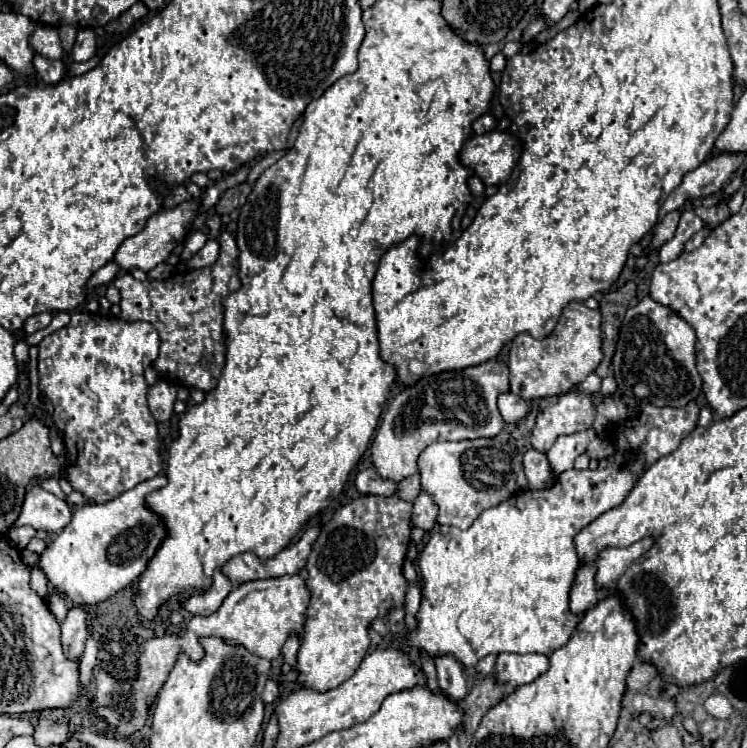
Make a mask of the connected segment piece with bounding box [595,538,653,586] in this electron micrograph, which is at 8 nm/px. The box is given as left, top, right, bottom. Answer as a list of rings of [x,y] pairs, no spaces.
[[[645,538],[641,542],[635,542],[633,546],[629,548],[607,548],[599,554],[599,560],[597,560],[597,574],[595,574],[595,580],[599,586],[609,586],[613,584],[617,578],[623,576],[625,568],[635,560],[639,558],[645,550],[649,550],[653,544],[653,538]]]

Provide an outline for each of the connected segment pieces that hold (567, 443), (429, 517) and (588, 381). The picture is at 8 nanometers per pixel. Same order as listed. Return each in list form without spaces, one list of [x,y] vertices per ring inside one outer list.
[[[591,428],[583,430],[583,432],[577,432],[577,434],[571,434],[571,436],[559,436],[555,440],[553,448],[547,452],[547,458],[549,458],[549,464],[551,464],[553,472],[561,474],[565,470],[571,470],[575,458],[585,452],[587,444],[593,438],[595,438],[595,432]]]
[[[421,492],[413,502],[413,526],[419,526],[429,532],[435,526],[435,518],[437,518],[437,504],[427,492]]]
[[[593,372],[593,374],[589,374],[587,378],[585,378],[585,382],[581,382],[579,386],[575,386],[577,390],[583,390],[583,392],[587,392],[587,394],[591,394],[591,396],[597,396],[599,392],[601,392],[601,378]]]

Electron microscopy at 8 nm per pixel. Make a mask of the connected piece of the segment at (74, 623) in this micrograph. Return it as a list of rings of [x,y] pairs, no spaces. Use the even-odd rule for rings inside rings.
[[[71,608],[65,622],[61,624],[61,644],[65,648],[65,656],[69,660],[77,660],[83,654],[85,638],[87,638],[87,626],[85,620],[91,614],[85,608]]]

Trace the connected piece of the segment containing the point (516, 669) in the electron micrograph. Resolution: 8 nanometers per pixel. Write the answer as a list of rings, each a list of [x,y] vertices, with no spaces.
[[[499,654],[497,656],[497,666],[495,666],[495,672],[493,672],[493,680],[501,686],[509,684],[513,688],[519,688],[519,686],[525,686],[525,684],[531,684],[533,680],[537,680],[541,674],[545,674],[549,668],[549,658],[543,656],[543,654]]]

